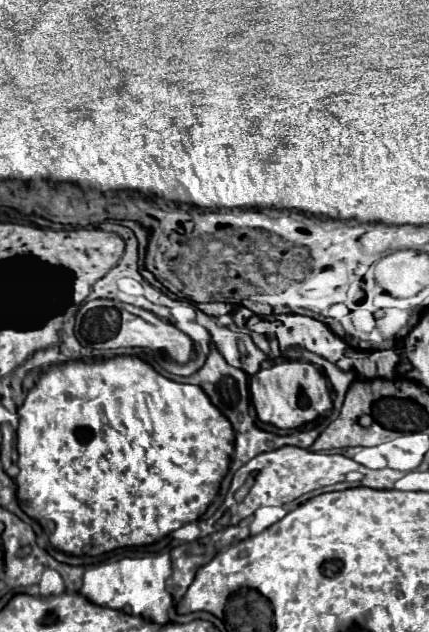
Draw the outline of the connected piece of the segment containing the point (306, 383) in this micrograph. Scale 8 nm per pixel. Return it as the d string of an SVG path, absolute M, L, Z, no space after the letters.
M287 360L271 368L259 370L255 376L251 376L249 388L259 420L265 424L273 424L277 428L299 428L333 408L327 380L309 362Z

